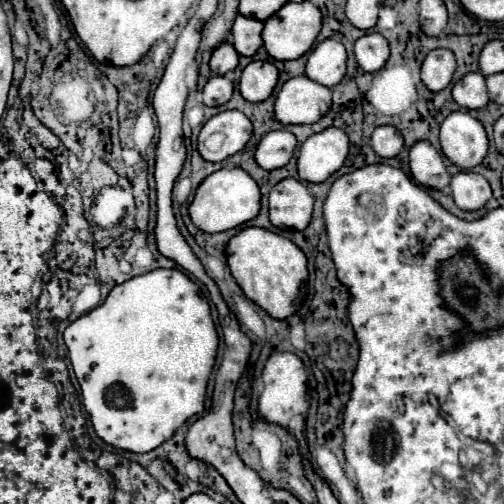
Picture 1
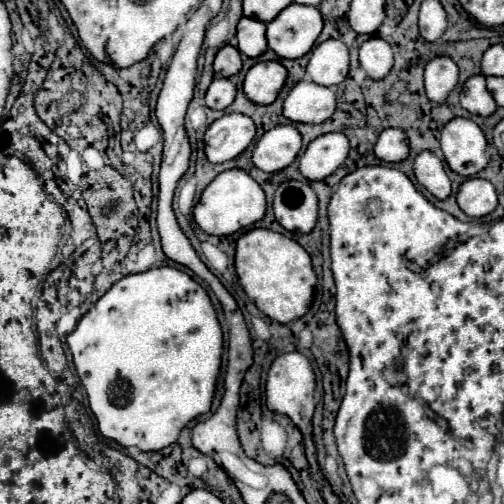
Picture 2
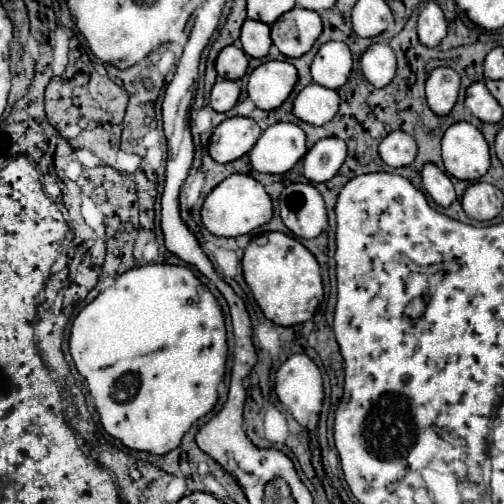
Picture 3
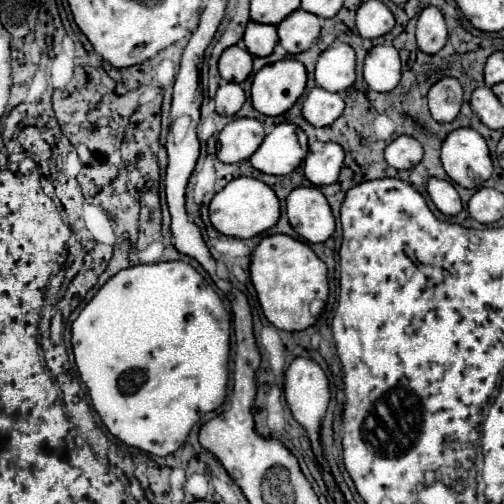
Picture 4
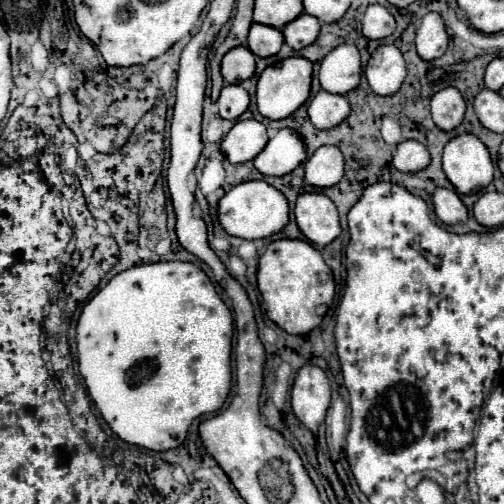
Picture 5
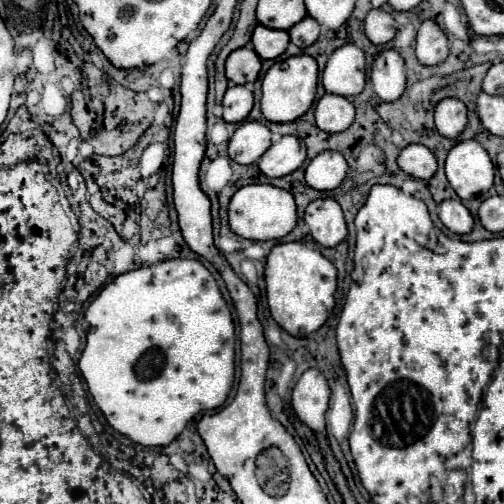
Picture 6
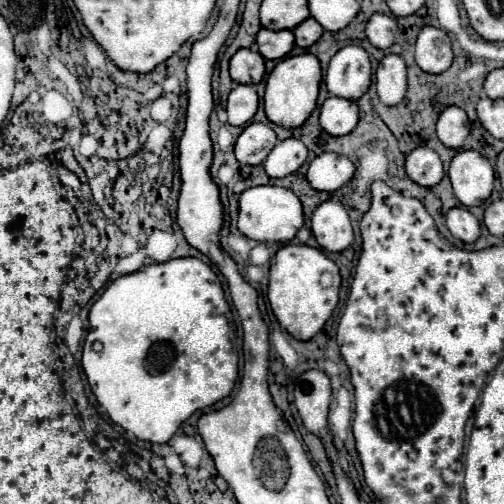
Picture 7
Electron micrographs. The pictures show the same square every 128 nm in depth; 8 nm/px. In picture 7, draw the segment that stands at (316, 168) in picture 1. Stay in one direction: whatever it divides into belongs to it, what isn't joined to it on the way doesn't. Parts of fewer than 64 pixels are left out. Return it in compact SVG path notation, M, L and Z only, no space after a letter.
M324 152L316 156L306 172L310 186L318 192L334 192L342 188L354 174L354 164L340 154Z

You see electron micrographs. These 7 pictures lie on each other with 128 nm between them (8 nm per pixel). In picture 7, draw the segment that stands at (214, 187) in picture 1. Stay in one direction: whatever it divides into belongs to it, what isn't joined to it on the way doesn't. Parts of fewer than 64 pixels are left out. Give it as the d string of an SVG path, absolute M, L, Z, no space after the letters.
M254 186L242 192L238 200L238 230L256 242L288 242L304 226L302 204L296 194L280 186Z

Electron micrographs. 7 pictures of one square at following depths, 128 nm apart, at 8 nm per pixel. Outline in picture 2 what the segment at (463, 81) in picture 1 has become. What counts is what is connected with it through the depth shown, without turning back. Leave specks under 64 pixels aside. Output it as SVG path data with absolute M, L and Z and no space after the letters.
M482 74L470 76L460 92L460 104L470 114L490 116L496 110L496 102L492 100L492 94L486 90L486 78Z

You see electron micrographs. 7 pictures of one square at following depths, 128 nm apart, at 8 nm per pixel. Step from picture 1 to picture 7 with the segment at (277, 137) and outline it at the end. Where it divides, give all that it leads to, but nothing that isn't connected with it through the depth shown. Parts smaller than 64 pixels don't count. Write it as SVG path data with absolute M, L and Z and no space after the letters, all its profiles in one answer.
M288 138L272 148L268 158L264 160L264 170L270 178L284 178L294 174L306 162L306 156L306 146L296 138Z

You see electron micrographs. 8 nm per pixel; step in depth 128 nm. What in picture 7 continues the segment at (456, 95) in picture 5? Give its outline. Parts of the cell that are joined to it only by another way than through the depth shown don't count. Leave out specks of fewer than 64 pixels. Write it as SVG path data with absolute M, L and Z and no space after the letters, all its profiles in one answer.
M446 106L438 118L438 138L444 146L450 148L462 148L464 138L470 132L470 120L468 114L458 106Z

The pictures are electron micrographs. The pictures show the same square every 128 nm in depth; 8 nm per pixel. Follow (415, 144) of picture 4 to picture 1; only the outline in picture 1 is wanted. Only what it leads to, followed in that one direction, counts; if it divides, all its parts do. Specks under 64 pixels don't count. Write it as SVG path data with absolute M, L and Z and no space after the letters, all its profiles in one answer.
M378 126L370 138L370 146L374 148L374 152L382 158L394 158L404 142L402 142L402 134L398 128L394 126Z

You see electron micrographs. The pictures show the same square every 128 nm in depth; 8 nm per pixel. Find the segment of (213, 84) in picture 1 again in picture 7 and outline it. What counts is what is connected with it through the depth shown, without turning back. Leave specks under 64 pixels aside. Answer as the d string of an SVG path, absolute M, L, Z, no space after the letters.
M238 84L232 88L230 96L228 96L228 124L232 126L244 126L258 108L258 96L254 86L250 84Z

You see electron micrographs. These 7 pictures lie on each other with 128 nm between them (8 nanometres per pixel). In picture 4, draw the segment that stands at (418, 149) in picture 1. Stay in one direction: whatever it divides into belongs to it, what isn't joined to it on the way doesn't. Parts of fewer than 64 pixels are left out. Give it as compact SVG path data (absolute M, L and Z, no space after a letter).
M430 178L426 182L426 190L428 196L432 198L432 202L436 204L436 208L446 214L446 216L454 216L462 210L462 202L460 196L456 192L456 188L448 182L448 180L440 180L440 178Z

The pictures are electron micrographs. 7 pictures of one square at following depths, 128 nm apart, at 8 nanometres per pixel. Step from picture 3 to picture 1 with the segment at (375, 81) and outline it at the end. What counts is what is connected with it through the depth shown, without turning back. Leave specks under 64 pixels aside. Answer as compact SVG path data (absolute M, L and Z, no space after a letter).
M368 32L356 40L354 54L356 54L356 62L362 70L376 72L386 64L388 56L390 56L388 40L378 32Z

